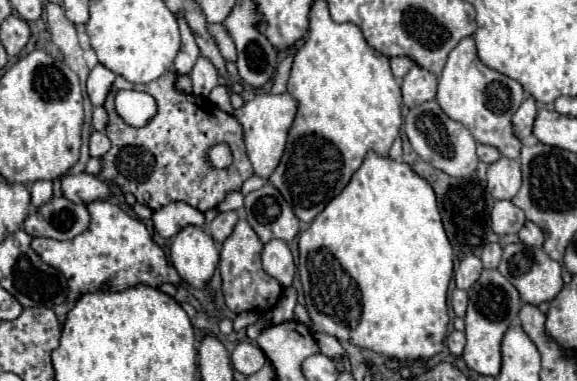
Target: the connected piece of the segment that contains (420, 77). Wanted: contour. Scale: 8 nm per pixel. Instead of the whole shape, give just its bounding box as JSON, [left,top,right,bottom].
[402,66,438,108]

